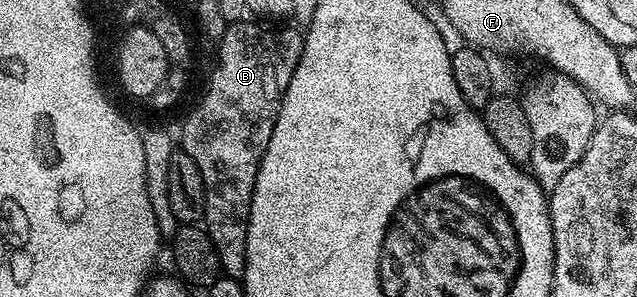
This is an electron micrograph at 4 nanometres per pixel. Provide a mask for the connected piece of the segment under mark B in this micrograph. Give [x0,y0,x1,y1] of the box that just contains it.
[180,21,304,280]

